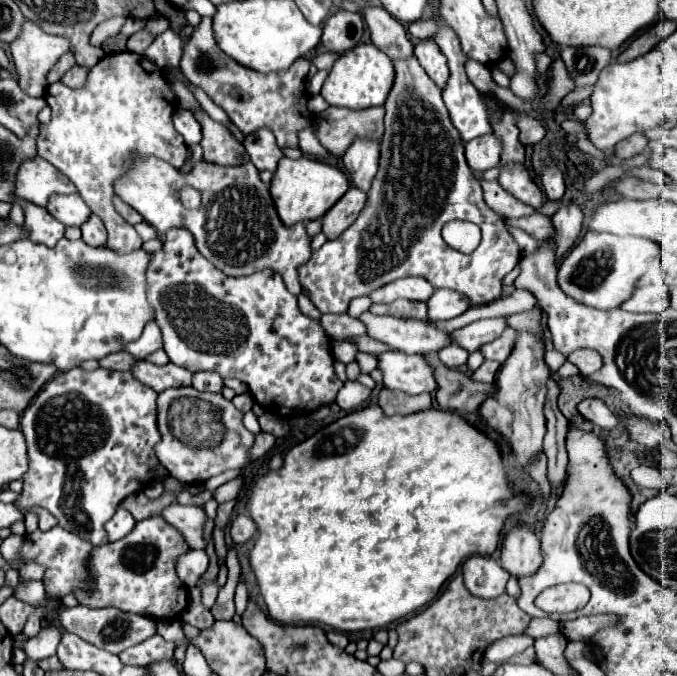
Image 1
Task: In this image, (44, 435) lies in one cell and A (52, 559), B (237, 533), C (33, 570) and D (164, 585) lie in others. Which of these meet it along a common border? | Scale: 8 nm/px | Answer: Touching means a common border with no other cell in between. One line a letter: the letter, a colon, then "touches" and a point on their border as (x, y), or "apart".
A: touches (75, 535)
B: apart
C: apart
D: touches (101, 545)

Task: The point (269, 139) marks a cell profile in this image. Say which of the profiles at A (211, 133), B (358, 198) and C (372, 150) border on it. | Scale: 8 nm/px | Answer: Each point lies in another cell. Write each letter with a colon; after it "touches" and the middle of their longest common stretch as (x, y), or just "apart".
A: touches (246, 151)
B: apart
C: apart

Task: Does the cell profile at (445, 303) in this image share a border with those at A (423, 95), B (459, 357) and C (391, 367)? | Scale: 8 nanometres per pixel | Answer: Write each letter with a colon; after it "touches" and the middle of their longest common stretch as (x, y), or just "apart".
A: touches (456, 291)
B: apart
C: apart

